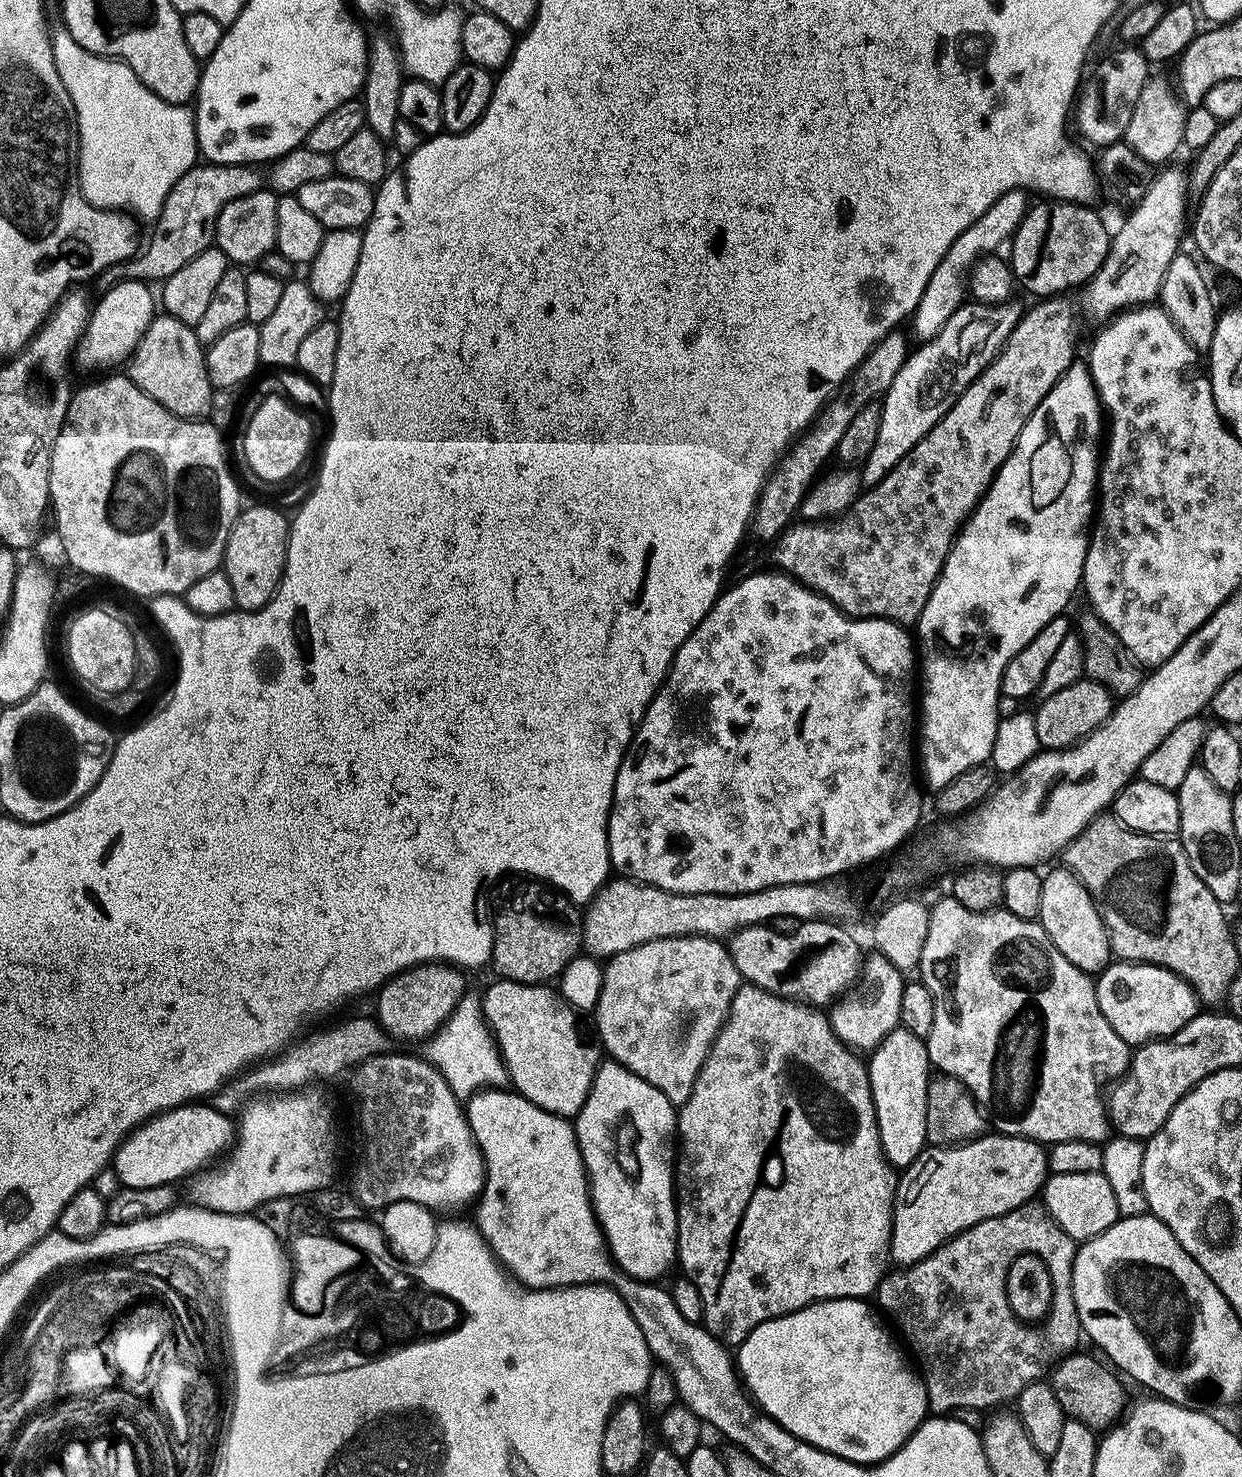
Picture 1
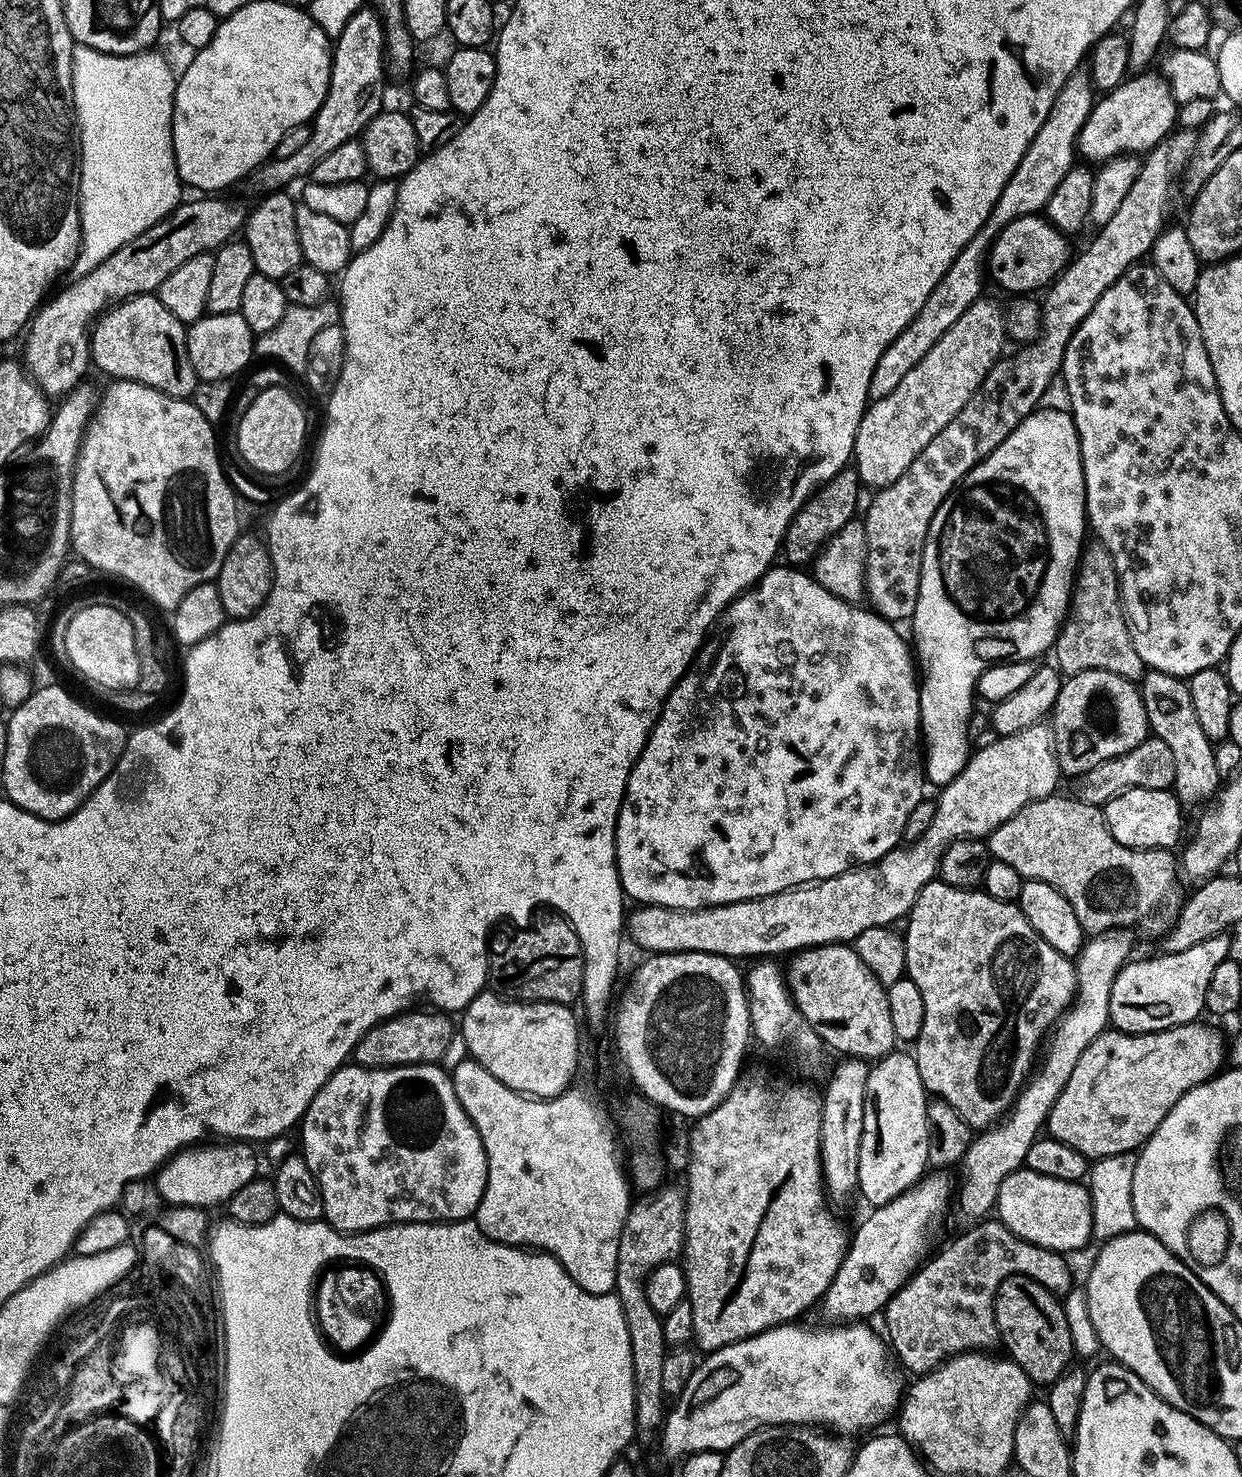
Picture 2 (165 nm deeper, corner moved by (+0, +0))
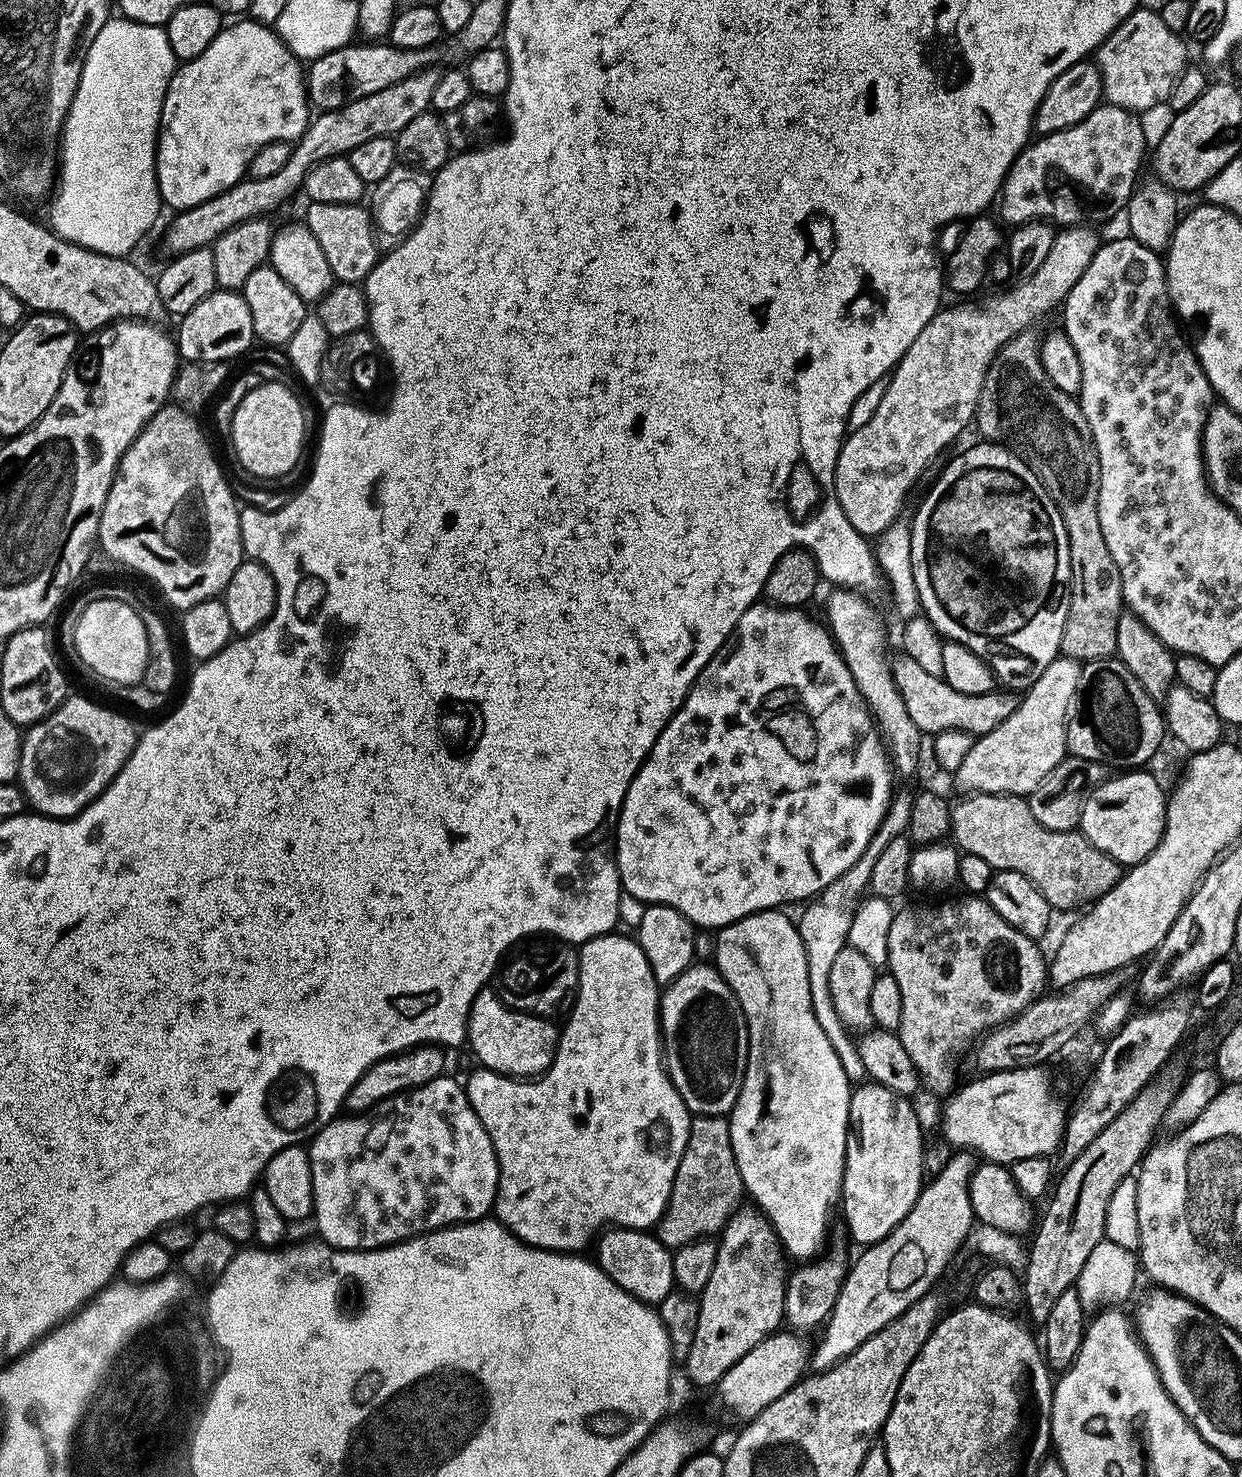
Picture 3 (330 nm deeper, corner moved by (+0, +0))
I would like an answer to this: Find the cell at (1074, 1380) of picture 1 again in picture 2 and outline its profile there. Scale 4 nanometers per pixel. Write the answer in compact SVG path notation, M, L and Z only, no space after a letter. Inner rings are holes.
M1029 1276L1006 1278L1002 1286L998 1286L994 1298L994 1322L998 1326L999 1343L1002 1348L1004 1344L1007 1359L1022 1366L1033 1385L1051 1386L1064 1375L1069 1367L1068 1359L1073 1359L1074 1353L1064 1305L1055 1292L1046 1290L1046 1286Z

